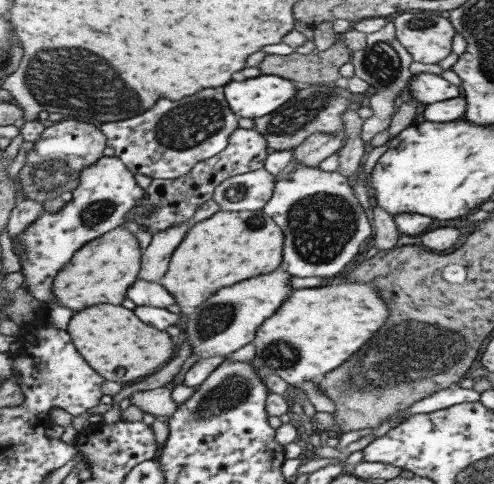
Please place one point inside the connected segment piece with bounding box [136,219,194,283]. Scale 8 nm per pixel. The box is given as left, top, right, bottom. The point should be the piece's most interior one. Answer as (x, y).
(154, 259)

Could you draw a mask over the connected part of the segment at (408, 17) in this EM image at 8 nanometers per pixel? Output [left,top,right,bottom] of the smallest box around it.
[390,11,453,64]

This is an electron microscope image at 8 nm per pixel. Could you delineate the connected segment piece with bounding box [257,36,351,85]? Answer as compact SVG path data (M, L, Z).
M337 36L330 48L319 51L318 54L267 54L257 68L262 74L281 76L299 85L333 85L335 80L341 77L338 68L345 62L350 62L350 54L351 51L345 46L343 38Z

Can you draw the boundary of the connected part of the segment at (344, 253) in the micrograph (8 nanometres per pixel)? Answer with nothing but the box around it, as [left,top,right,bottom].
[262,165,372,279]

